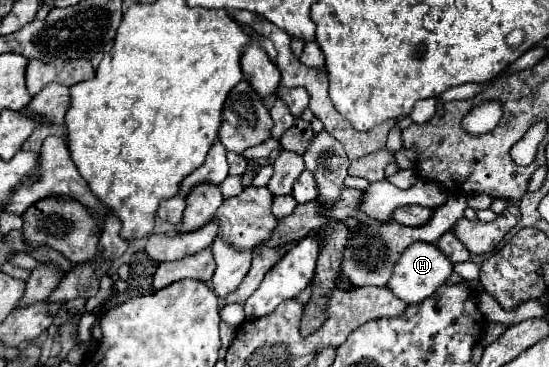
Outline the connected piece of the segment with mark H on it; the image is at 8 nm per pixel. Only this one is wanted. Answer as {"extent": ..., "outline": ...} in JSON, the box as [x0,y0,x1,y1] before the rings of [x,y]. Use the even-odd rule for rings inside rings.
{"extent":[387,241,453,305],"outline":[[[417,241],[411,247],[405,249],[405,253],[401,255],[401,259],[397,261],[395,269],[393,269],[393,277],[387,283],[387,287],[403,301],[407,301],[409,305],[413,303],[421,303],[423,299],[427,299],[429,295],[433,295],[437,291],[437,287],[445,285],[447,279],[453,273],[453,263],[441,253],[441,249],[435,243],[423,243]]]}

